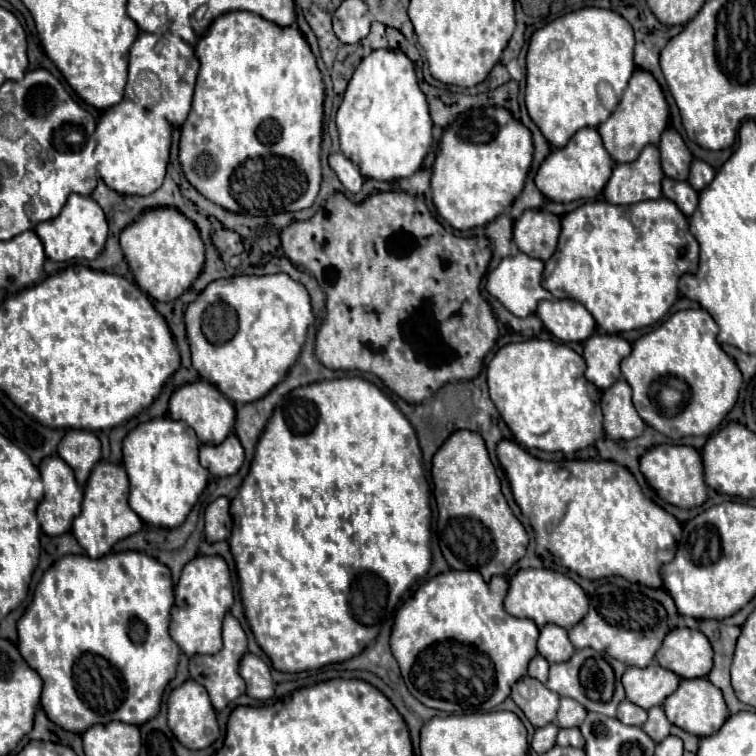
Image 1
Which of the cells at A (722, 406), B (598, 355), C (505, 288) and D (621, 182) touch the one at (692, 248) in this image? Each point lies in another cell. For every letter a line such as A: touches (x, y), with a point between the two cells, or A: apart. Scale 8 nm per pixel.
A: touches (658, 323)
B: touches (606, 332)
C: touches (542, 285)
D: touches (631, 204)

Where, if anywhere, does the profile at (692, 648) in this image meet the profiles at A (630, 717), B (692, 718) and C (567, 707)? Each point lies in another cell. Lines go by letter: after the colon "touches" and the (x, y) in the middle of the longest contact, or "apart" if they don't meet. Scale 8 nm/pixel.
A: apart
B: touches (692, 678)
C: apart

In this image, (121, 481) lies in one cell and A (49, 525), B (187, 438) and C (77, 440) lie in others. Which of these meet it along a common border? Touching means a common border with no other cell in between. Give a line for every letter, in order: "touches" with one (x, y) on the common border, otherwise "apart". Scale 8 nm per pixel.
A: touches (80, 509)
B: touches (128, 494)
C: touches (91, 472)

